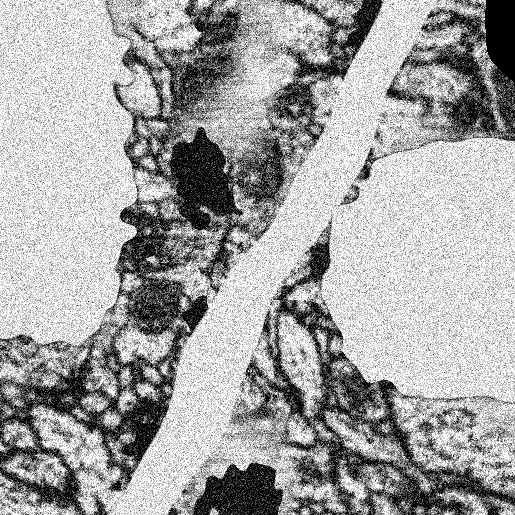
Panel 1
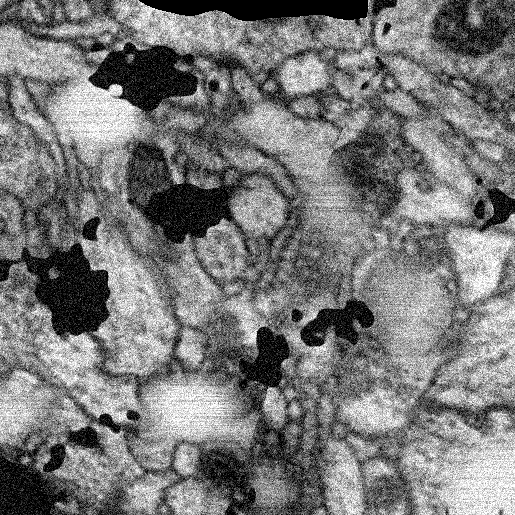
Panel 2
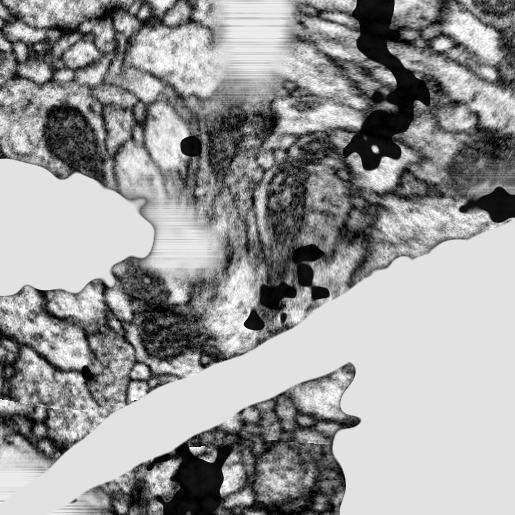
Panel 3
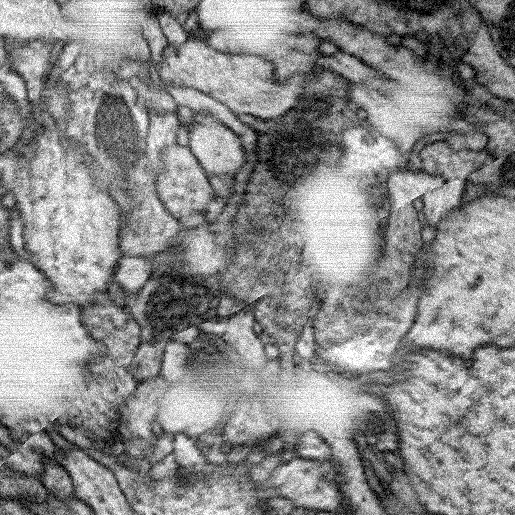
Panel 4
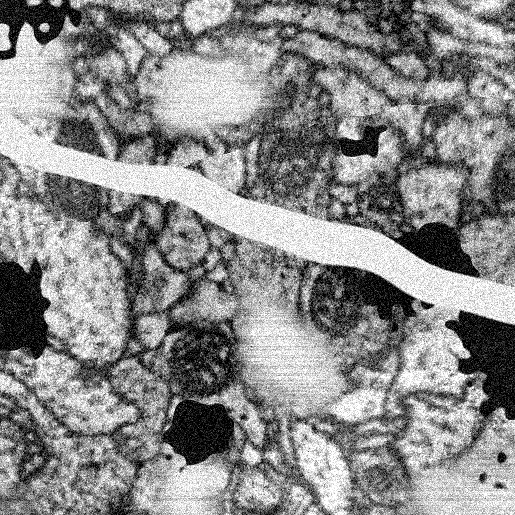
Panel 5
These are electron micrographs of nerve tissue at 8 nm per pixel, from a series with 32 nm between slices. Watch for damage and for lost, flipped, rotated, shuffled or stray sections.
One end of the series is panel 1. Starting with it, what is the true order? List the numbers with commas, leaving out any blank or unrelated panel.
1, 5, 4, 2, 3

